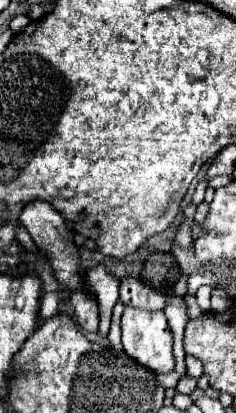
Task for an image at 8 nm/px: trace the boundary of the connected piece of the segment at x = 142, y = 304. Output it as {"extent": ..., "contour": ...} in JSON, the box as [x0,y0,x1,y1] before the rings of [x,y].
{"extent":[119,278,165,310],"contour":[[[133,278],[121,282],[119,300],[123,302],[123,306],[131,306],[131,308],[143,308],[143,310],[163,310],[165,308],[165,294]]]}

